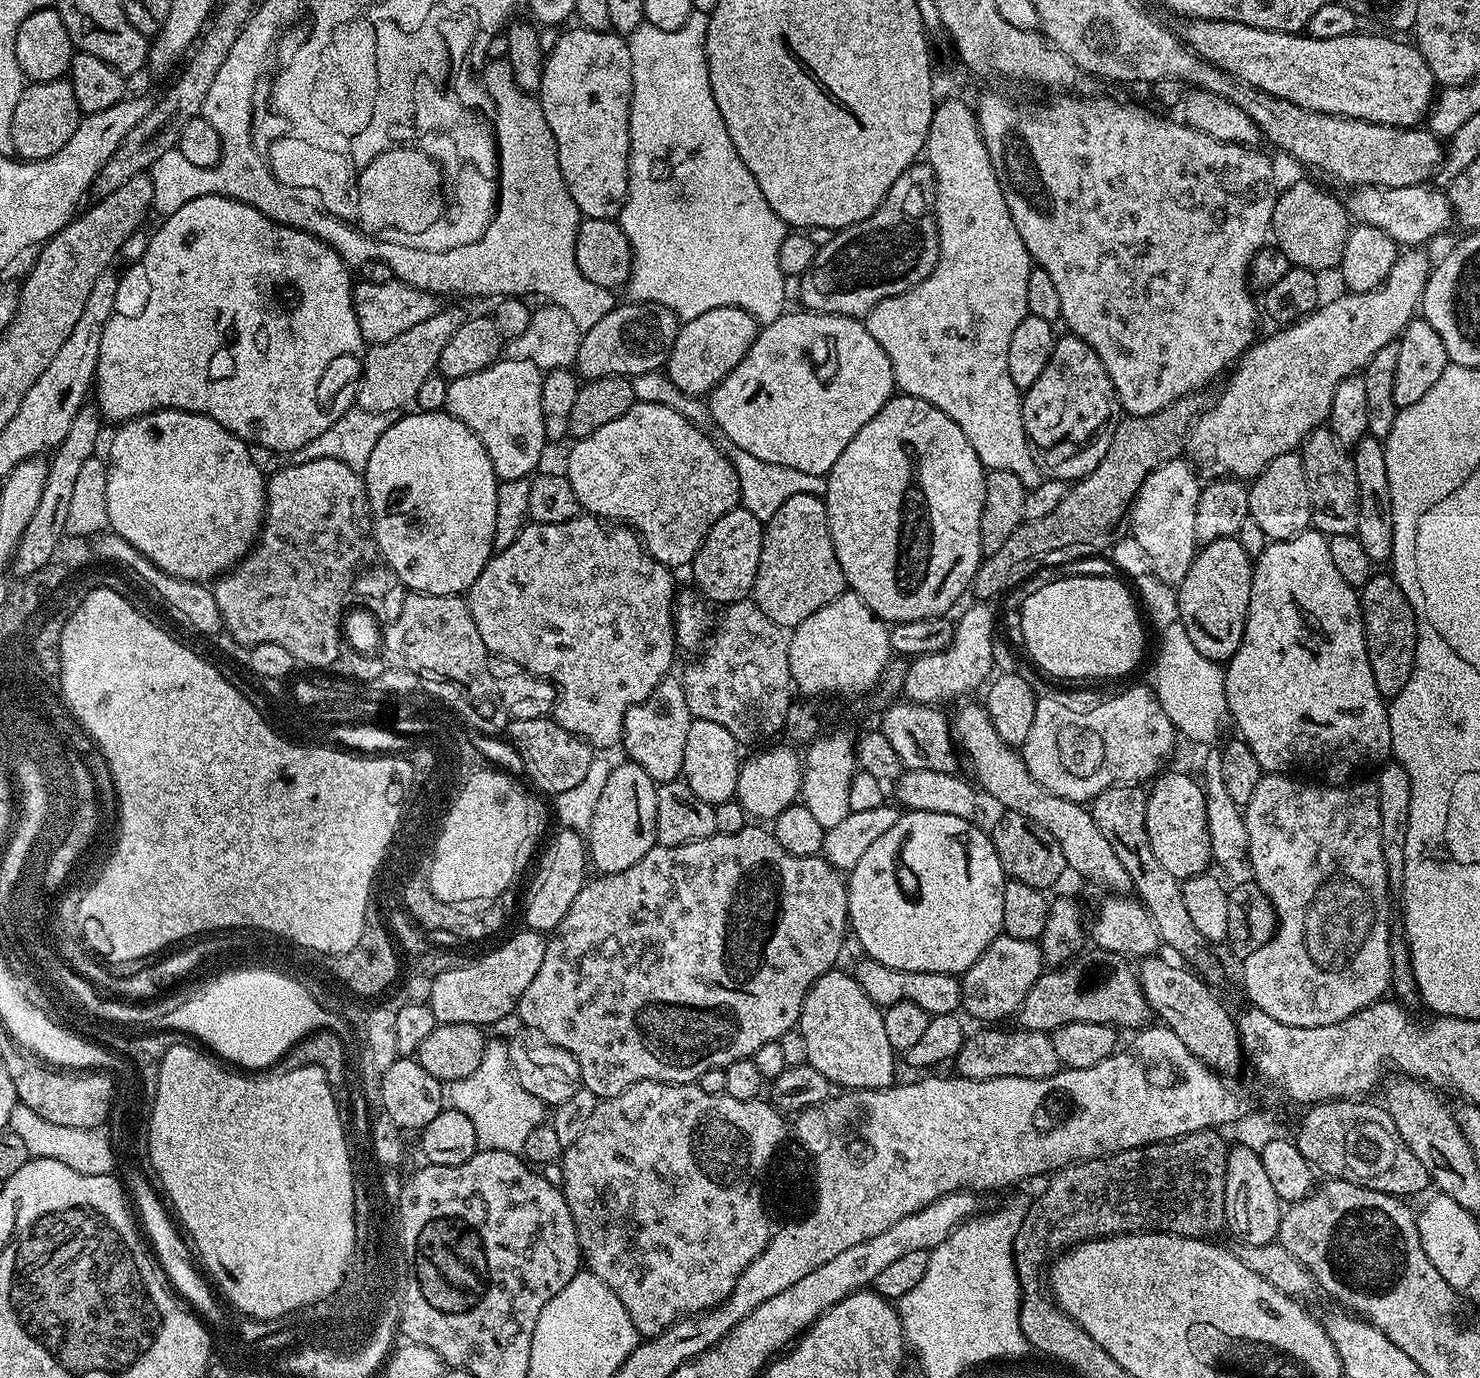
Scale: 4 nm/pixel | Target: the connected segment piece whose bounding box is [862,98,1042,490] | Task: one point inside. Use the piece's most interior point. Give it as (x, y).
(948, 339)

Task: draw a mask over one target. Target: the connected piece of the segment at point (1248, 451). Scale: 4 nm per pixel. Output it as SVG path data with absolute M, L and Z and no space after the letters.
M1409 247L1407 250L1401 251L1396 257L1396 264L1390 270L1388 279L1381 284L1375 292L1348 292L1340 296L1337 300L1321 303L1316 311L1303 320L1297 320L1287 326L1281 327L1280 332L1276 332L1273 336L1257 339L1252 347L1240 357L1235 365L1232 377L1228 380L1228 385L1224 388L1224 393L1220 397L1215 397L1214 403L1207 410L1200 413L1196 418L1196 423L1192 425L1192 429L1188 431L1188 439L1186 441L1186 456L1197 473L1204 478L1231 478L1234 480L1243 480L1251 482L1260 475L1260 471L1270 462L1274 462L1274 458L1278 458L1278 454L1286 454L1287 452L1295 452L1303 445L1304 440L1313 432L1315 428L1321 427L1327 421L1330 414L1330 402L1334 402L1334 390L1338 390L1338 386L1346 377L1357 375L1370 362L1370 358L1374 358L1374 354L1378 354L1378 350L1382 350L1382 346L1393 343L1403 332L1404 327L1417 315L1418 305L1421 303L1424 295L1424 283L1428 281L1430 271L1430 263L1428 264L1428 256L1422 252L1419 247Z

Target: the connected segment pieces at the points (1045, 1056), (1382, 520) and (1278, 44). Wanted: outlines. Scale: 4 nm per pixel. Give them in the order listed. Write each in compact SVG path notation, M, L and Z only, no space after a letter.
M984 1026L981 1032L967 1037L958 1050L954 1061L955 1071L965 1080L989 1080L990 1078L1038 1078L1044 1080L1059 1072L1062 1065L1058 1054L1054 1052L1051 1035L1046 1032L1031 1032L1023 1026L1016 1026L1013 1032L1007 1032L1004 1026Z
M1367 435L1351 449L1354 474L1358 478L1358 526L1355 536L1370 554L1373 565L1387 565L1394 550L1394 518L1390 502L1390 482L1386 478L1386 454L1381 437Z
M1189 19L1185 24L1188 25L1182 31L1182 39L1195 55L1242 78L1244 85L1286 98L1286 102L1294 102L1306 110L1369 120L1375 124L1391 124L1398 128L1414 128L1427 117L1438 88L1426 58L1422 58L1420 49L1409 41L1407 44L1404 40L1391 40L1388 36L1367 36L1363 30L1350 36L1319 40L1295 32L1267 32L1229 20Z

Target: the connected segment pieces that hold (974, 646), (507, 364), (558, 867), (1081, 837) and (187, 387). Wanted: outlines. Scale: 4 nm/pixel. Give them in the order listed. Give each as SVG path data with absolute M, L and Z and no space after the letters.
M976 602L973 605L973 608L961 614L960 621L955 621L952 645L947 650L915 657L909 663L902 692L911 703L944 706L947 700L956 700L974 691L980 683L983 685L993 675L992 647L998 641L996 616L991 608L993 605L988 602Z
M501 358L486 370L448 381L444 408L475 434L494 466L497 481L523 480L537 471L544 456L542 370L534 362Z
M561 827L560 833L552 840L552 845L541 851L540 865L536 873L531 873L527 881L525 906L522 919L528 930L541 934L550 934L566 918L566 910L570 910L570 902L578 898L578 890L586 883L584 864L586 868L586 842L581 833L571 828Z
M976 702L958 709L956 717L951 717L950 727L959 751L968 755L975 783L981 789L984 787L1001 804L1001 809L1017 812L1038 822L1038 826L1046 826L1046 830L1054 834L1058 846L1062 846L1062 858L1071 871L1073 868L1078 875L1101 884L1108 888L1104 890L1112 894L1124 894L1132 888L1130 874L1122 870L1122 862L1118 862L1102 830L1098 830L1098 822L1094 822L1091 811L1084 804L1058 798L1058 794L1050 794L1050 790L1038 786L1030 770L1026 770L1023 755L1015 747L1002 742L1002 738L998 738L998 730L994 730L994 722L990 722L983 703Z
M203 196L194 198L194 202L186 202L182 210L174 210L174 214L163 217L160 229L148 237L146 254L142 261L144 276L148 279L148 301L137 316L120 316L113 314L102 330L102 342L98 350L98 366L94 377L94 403L103 419L123 422L136 420L151 412L159 412L162 408L177 408L179 412L197 412L203 416L214 418L226 430L230 430L249 445L261 444L272 452L290 454L306 442L314 442L322 430L330 430L330 426L342 414L353 407L356 398L356 384L340 384L336 392L320 392L320 379L328 372L328 367L343 356L359 357L366 345L358 330L358 318L352 305L354 276L344 259L326 246L316 236L306 234L297 228L282 226L266 214L262 214L252 204L244 204L241 200L231 200L228 196Z

